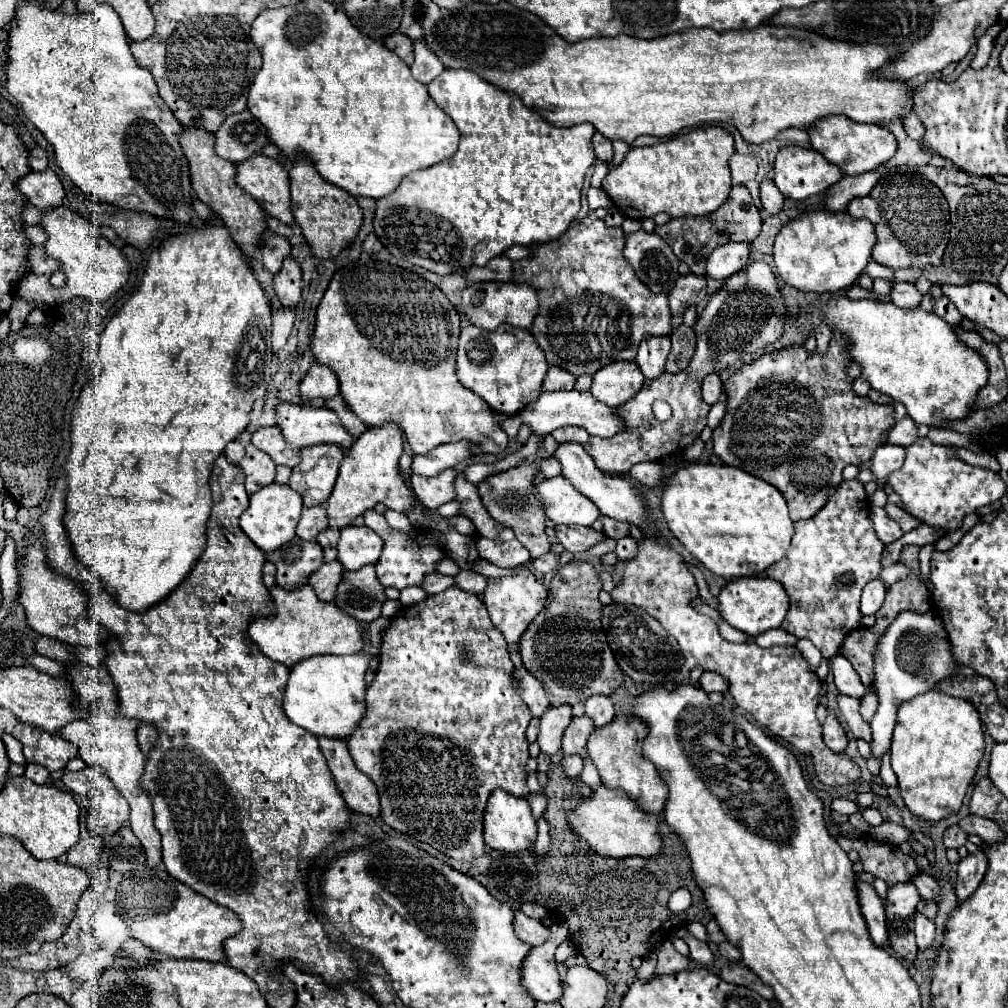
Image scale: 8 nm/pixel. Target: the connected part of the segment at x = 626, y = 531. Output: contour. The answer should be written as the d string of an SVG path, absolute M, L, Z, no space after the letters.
M600 516L602 524L604 524L604 534L608 538L614 538L614 540L620 540L624 536L630 536L630 526L624 524L624 522L618 522L618 520L612 520L608 516Z

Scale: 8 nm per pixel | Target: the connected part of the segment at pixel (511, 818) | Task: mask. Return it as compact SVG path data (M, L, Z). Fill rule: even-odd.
M496 788L488 800L486 814L484 814L484 840L486 840L486 844L498 852L518 854L522 850L528 850L530 846L534 846L536 832L538 832L538 826L532 816L528 800L516 798L512 794Z

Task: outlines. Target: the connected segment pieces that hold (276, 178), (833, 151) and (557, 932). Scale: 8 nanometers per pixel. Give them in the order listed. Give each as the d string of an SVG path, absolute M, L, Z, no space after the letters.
M258 154L236 164L236 184L254 196L254 200L274 218L292 226L288 170L274 158Z
M824 116L806 128L814 150L818 150L828 162L836 164L844 174L864 174L876 170L880 164L888 162L898 148L894 134L888 128L874 126L874 124L860 124L852 122L844 116Z
M555 922L552 925L552 938L542 946L532 948L522 964L522 984L538 1002L558 1002L562 998L562 980L554 952L556 946L568 938L567 922Z

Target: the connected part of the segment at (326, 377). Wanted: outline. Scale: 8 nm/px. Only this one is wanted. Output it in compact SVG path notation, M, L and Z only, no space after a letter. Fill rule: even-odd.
M314 364L300 384L300 394L306 400L316 400L316 398L326 400L336 396L338 392L340 392L340 382L334 370L322 364Z

